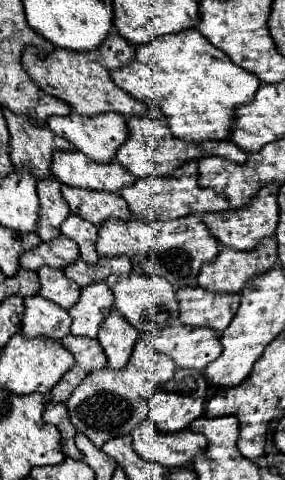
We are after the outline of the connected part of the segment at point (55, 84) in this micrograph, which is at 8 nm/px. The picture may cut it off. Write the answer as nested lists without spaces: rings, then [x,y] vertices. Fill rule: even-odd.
[[[112,30],[108,38],[102,42],[102,46],[90,52],[54,48],[52,54],[42,56],[38,54],[38,50],[26,46],[22,54],[22,66],[46,94],[64,100],[66,104],[72,106],[74,112],[82,116],[96,116],[104,112],[118,112],[124,116],[134,116],[134,114],[146,116],[148,114],[146,104],[134,100],[128,92],[120,90],[110,78],[110,70],[126,66],[128,62],[132,62],[132,58],[134,58],[134,48],[116,30]]]

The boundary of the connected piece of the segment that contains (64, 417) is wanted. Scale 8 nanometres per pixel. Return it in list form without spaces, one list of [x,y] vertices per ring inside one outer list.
[[[48,402],[48,404],[46,404],[46,412],[44,412],[44,422],[54,424],[54,426],[60,430],[64,456],[70,456],[70,458],[74,458],[74,460],[82,460],[82,452],[80,452],[80,450],[76,448],[76,444],[74,444],[76,428],[70,424],[66,404],[64,404],[64,402],[60,402],[60,404]]]

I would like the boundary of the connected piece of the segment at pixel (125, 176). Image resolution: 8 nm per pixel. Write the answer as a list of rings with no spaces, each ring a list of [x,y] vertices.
[[[72,150],[72,154],[56,154],[56,158],[52,158],[52,174],[68,186],[86,190],[120,192],[124,186],[136,182],[136,178],[118,162],[96,164],[78,150]]]

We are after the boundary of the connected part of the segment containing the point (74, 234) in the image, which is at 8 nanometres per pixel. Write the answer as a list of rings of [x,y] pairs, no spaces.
[[[70,214],[62,222],[60,232],[64,236],[72,238],[78,244],[80,256],[84,258],[84,262],[88,262],[88,264],[96,264],[98,262],[98,254],[96,254],[96,246],[94,246],[96,238],[98,238],[98,228],[92,222],[84,220],[84,218],[76,216],[76,214]]]

